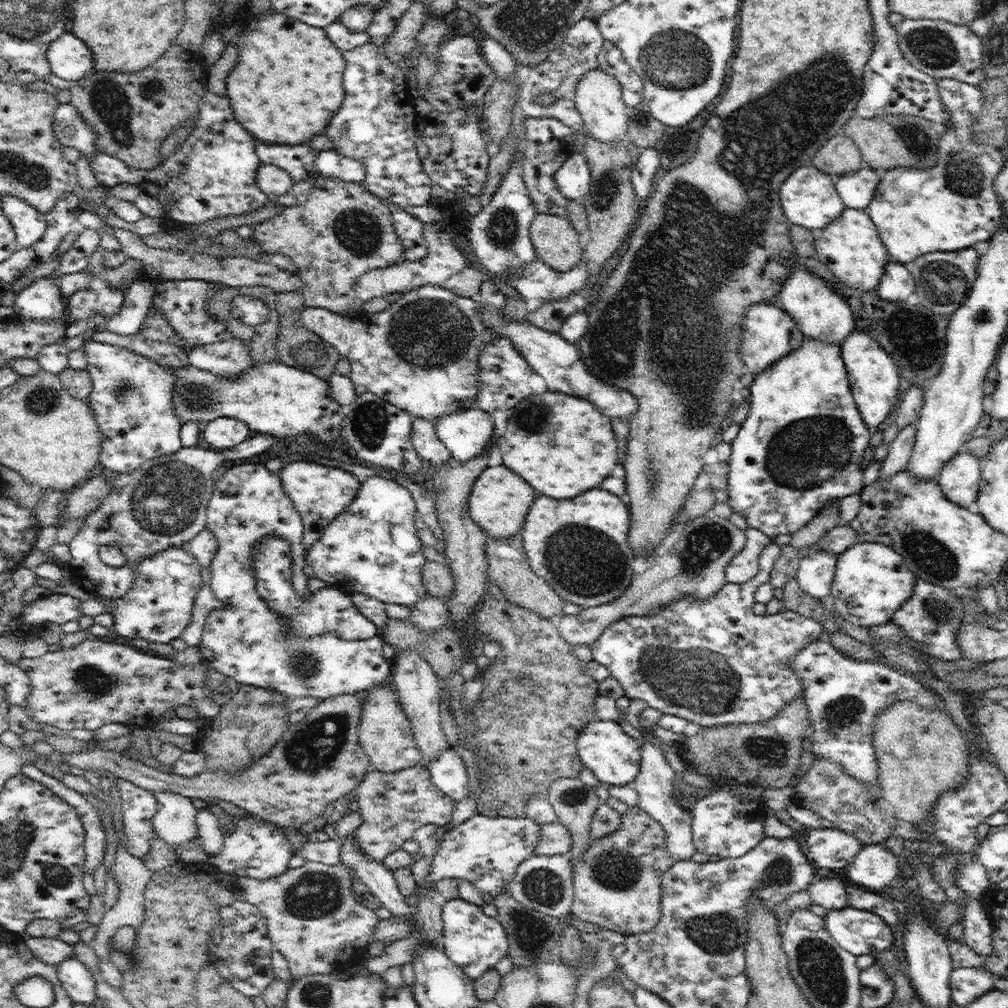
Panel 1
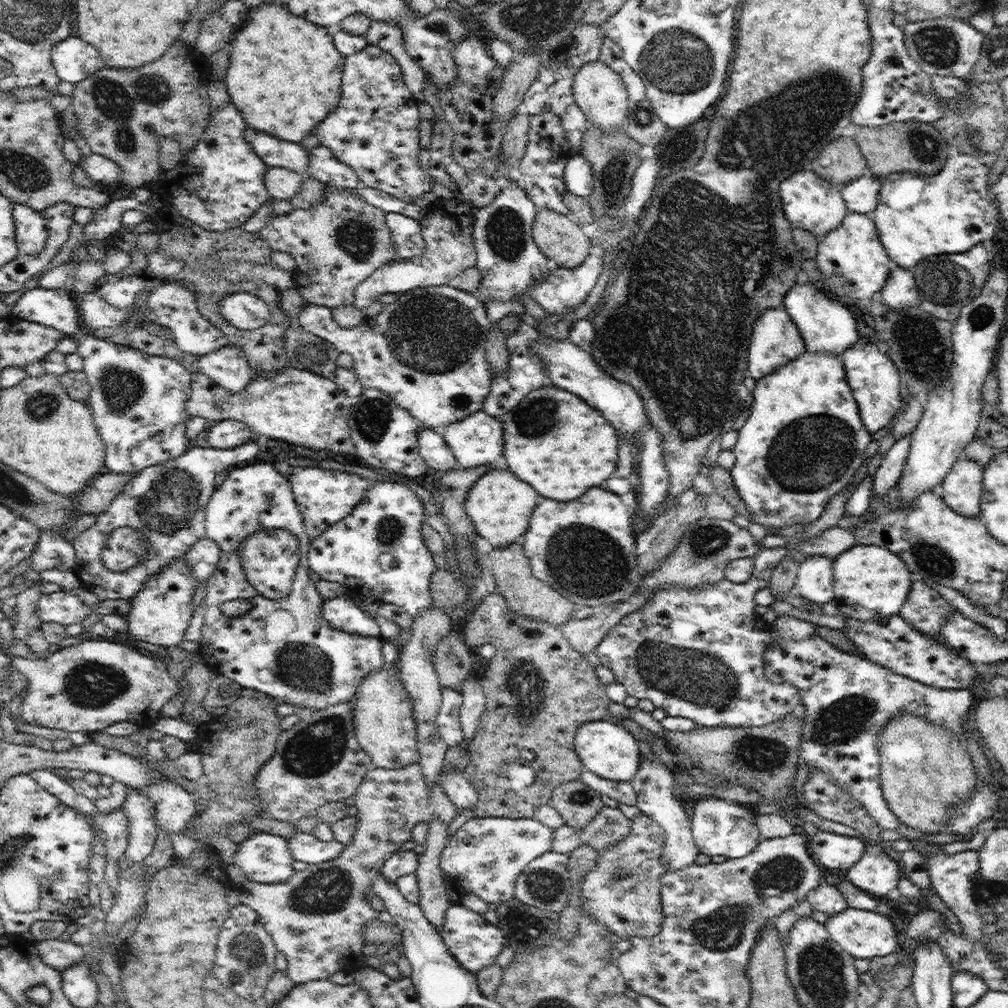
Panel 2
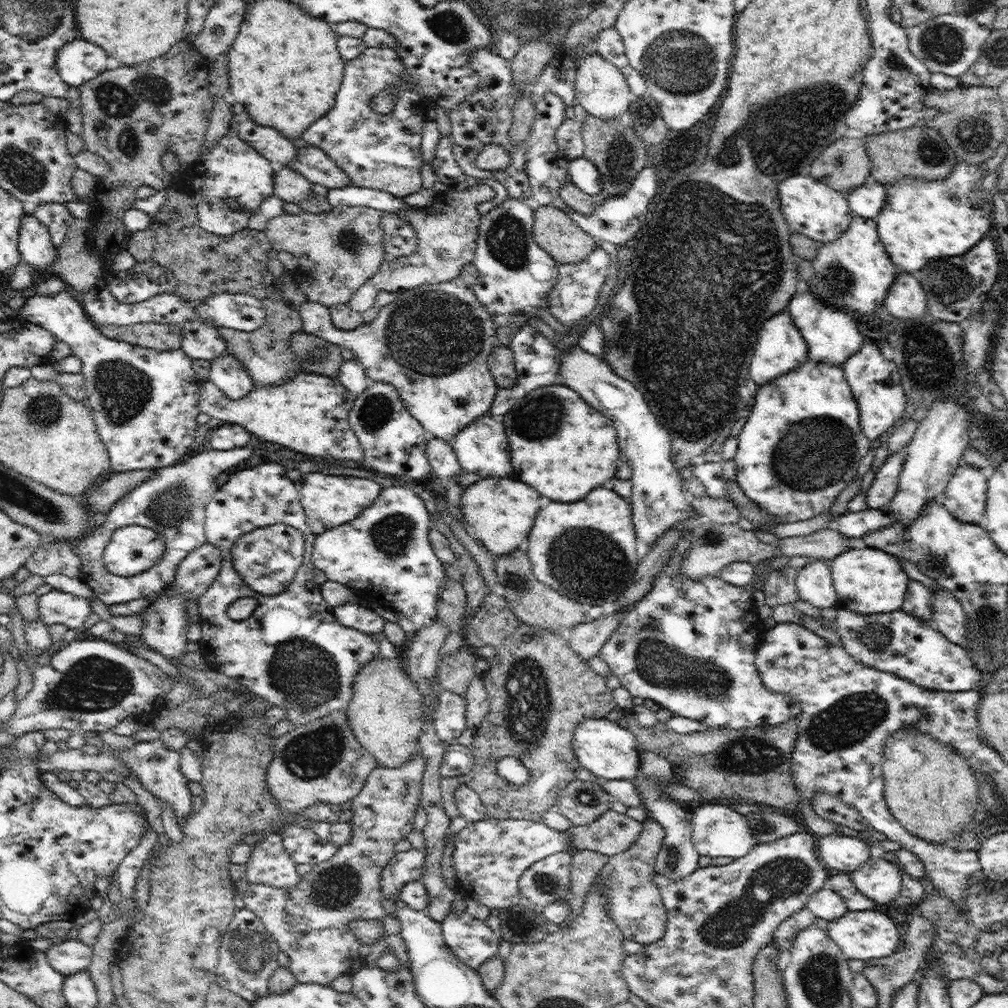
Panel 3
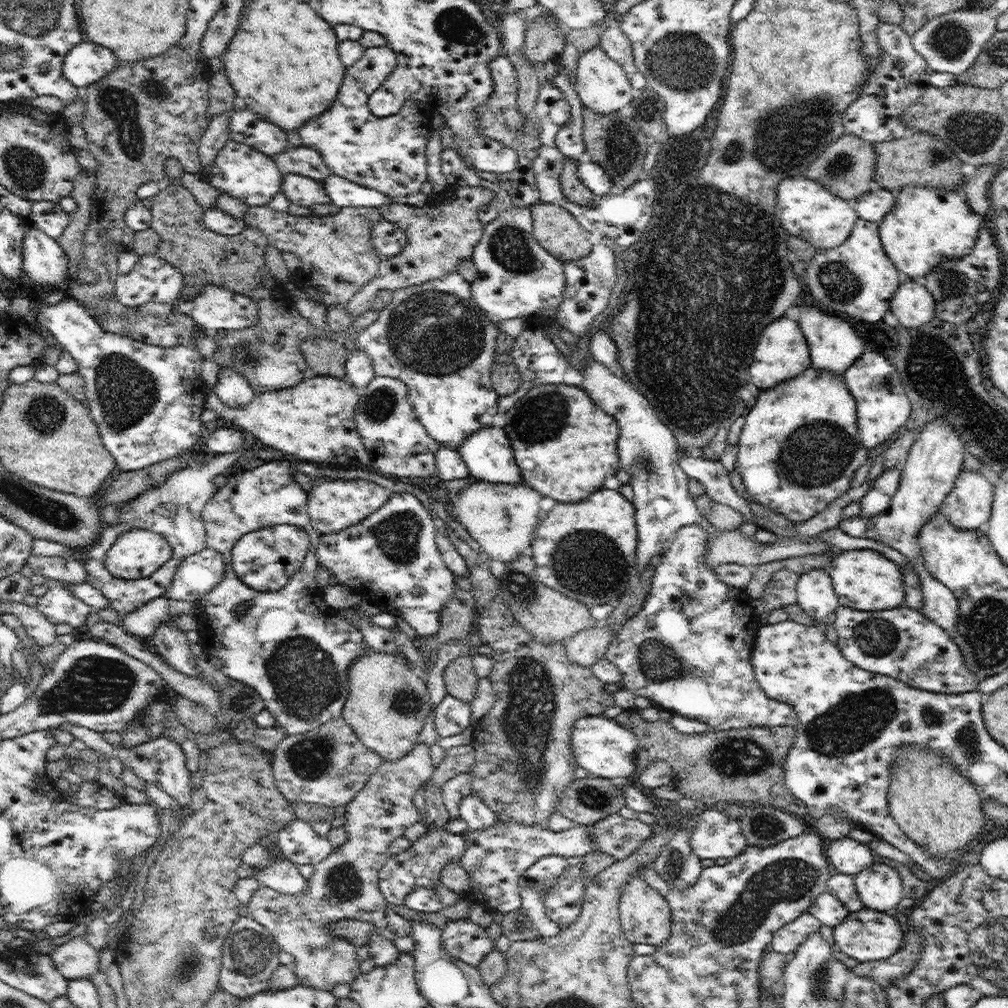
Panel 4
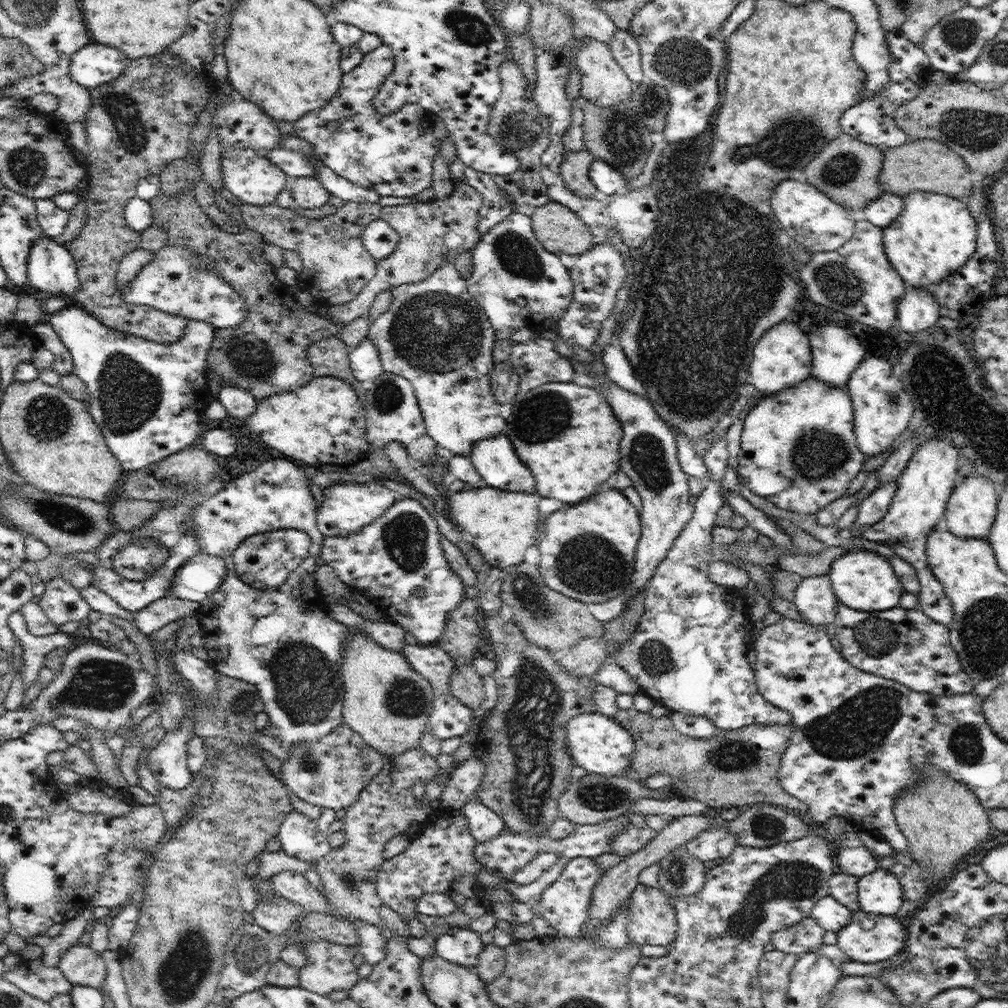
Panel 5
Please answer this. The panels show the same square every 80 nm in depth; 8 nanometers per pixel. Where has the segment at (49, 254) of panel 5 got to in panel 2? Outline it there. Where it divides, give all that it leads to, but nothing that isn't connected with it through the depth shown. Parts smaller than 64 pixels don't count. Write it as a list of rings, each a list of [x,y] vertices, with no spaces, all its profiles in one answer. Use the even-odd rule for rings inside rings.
[[[13,203],[13,217],[18,252],[38,255],[46,247],[48,236],[43,213],[25,204]]]

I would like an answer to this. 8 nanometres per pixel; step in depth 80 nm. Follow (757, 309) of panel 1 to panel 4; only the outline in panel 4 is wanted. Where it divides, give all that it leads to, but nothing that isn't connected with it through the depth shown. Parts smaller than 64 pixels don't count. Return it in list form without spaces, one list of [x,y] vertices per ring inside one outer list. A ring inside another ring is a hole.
[[[780,318],[766,326],[764,334],[759,338],[756,345],[756,352],[753,354],[752,366],[748,368],[750,382],[760,391],[776,387],[776,385],[788,381],[789,378],[796,378],[807,368],[811,367],[811,356],[808,341],[798,326],[798,321],[794,322],[788,318]]]

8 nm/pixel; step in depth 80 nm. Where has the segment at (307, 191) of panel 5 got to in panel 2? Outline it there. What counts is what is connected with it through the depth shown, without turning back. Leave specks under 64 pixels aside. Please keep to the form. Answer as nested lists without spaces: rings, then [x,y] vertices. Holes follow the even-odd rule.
[[[268,166],[265,174],[265,185],[270,198],[289,201],[299,193],[300,186],[307,177],[308,174],[297,173],[287,168]]]

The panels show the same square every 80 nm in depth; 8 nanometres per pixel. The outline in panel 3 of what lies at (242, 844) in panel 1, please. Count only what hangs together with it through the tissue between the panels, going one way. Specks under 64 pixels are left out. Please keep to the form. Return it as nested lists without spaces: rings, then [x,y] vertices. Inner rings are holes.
[[[265,833],[264,839],[255,844],[250,861],[246,863],[245,880],[278,888],[296,888],[300,874],[282,842],[281,833]]]

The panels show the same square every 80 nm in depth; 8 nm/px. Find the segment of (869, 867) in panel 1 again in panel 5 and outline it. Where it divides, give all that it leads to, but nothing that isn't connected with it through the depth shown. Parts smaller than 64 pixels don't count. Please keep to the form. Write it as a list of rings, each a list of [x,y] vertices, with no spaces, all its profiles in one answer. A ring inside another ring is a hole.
[[[879,867],[858,881],[858,902],[864,912],[895,916],[905,901],[905,894],[894,873]]]

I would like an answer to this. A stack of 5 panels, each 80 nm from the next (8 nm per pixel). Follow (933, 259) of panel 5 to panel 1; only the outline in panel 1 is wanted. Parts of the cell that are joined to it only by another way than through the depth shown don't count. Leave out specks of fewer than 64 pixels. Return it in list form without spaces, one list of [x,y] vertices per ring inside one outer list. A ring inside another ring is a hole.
[[[955,78],[938,79],[937,89],[944,110],[950,113],[951,124],[946,128],[939,128],[942,135],[935,166],[930,168],[897,166],[882,171],[874,198],[865,208],[876,225],[889,257],[902,265],[911,264],[918,257],[937,251],[968,249],[978,242],[987,241],[1005,222],[1002,202],[995,191],[995,180],[999,172],[1005,168],[1006,161],[1002,158],[1000,149],[973,140],[973,122],[984,102],[982,91],[977,86],[960,82]]]

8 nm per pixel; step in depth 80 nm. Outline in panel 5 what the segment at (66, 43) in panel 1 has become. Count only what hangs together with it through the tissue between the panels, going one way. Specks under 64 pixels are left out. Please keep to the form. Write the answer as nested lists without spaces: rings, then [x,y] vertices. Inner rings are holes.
[[[92,42],[74,53],[70,63],[70,76],[80,86],[92,89],[122,76],[131,60],[115,48]]]

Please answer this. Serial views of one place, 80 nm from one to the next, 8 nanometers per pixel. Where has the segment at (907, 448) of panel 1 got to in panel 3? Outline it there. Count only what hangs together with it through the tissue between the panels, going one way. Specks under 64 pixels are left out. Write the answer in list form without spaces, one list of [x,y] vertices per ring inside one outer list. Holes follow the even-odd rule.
[[[906,446],[900,452],[890,454],[886,462],[877,470],[875,479],[866,492],[868,509],[879,514],[889,506],[896,494],[901,470],[905,461]]]

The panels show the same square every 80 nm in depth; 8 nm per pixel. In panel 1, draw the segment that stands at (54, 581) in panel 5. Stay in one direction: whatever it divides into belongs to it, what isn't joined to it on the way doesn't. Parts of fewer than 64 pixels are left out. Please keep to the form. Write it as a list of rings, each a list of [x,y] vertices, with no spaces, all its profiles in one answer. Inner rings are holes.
[[[49,593],[32,604],[24,603],[22,621],[30,626],[41,626],[47,622],[66,624],[83,616],[80,601],[70,595]]]

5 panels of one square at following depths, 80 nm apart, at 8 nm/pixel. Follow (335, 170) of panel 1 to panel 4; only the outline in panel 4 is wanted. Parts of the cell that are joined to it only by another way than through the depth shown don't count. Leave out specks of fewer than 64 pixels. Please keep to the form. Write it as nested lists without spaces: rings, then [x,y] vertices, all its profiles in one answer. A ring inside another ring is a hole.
[[[310,146],[290,147],[272,158],[285,172],[300,174],[318,182],[325,182],[326,177],[332,173],[318,150]]]

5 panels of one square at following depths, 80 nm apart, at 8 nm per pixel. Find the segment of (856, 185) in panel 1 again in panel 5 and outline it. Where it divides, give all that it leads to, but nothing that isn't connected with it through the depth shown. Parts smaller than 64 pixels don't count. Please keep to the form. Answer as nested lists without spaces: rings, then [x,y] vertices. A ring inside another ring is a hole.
[[[883,191],[866,208],[862,208],[858,215],[859,218],[884,229],[903,211],[903,208],[905,208],[903,197]]]

